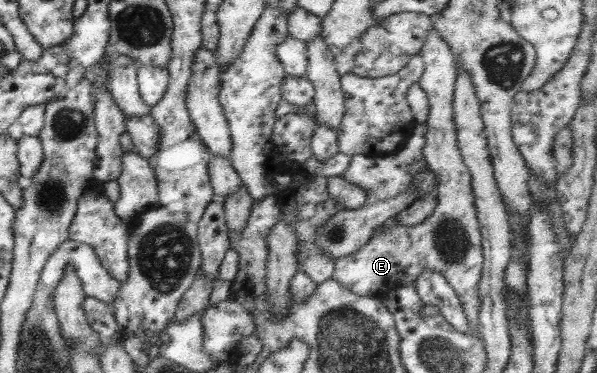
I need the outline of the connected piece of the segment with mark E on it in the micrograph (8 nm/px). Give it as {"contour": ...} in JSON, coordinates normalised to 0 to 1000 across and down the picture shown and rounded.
{"contour":[[[727,67],[714,91],[702,150],[712,182],[698,228],[714,249],[719,271],[709,410],[719,456],[732,475],[734,509],[727,512],[732,525],[730,555],[702,603],[647,598],[648,611],[637,606],[600,673],[561,694],[561,729],[554,748],[568,753],[573,769],[595,791],[633,799],[673,764],[687,764],[709,727],[735,727],[752,753],[776,818],[776,836],[789,866],[789,887],[784,893],[806,906],[799,866],[806,826],[802,753],[811,686],[789,469],[767,402],[759,322],[764,161],[754,123],[737,102]]]}

